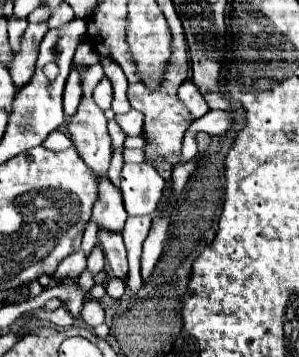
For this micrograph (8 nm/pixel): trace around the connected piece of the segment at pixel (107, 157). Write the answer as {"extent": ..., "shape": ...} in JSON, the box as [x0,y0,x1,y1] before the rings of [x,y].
{"extent":[69,65,111,177],"shape":[[[91,65],[83,77],[81,77],[81,83],[83,83],[83,101],[77,109],[77,113],[71,117],[71,123],[69,123],[69,133],[71,133],[71,141],[75,145],[75,149],[79,151],[79,155],[83,157],[83,161],[89,165],[89,169],[97,175],[97,177],[105,177],[107,175],[107,169],[109,169],[109,161],[111,161],[111,139],[109,139],[109,133],[107,133],[107,119],[103,115],[103,111],[95,105],[95,101],[91,99],[91,93],[95,89],[95,85],[103,79],[103,69],[101,65]]]}

